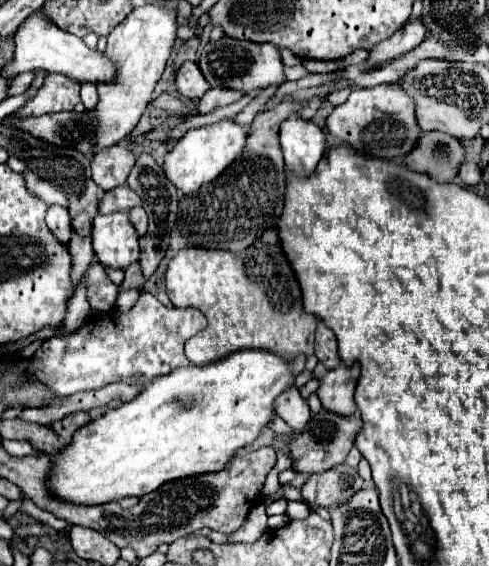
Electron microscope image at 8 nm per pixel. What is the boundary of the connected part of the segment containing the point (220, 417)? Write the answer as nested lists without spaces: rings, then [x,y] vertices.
[[[240,349],[240,351],[234,351],[234,353],[214,361],[214,363],[208,363],[208,365],[178,367],[164,377],[160,375],[160,377],[152,379],[146,385],[146,389],[138,397],[134,397],[132,401],[124,403],[118,409],[108,409],[100,419],[94,419],[94,423],[88,423],[86,427],[82,427],[82,431],[78,431],[78,435],[74,435],[74,443],[66,445],[66,451],[60,451],[54,457],[54,467],[52,467],[52,473],[50,473],[50,491],[64,501],[74,501],[74,503],[80,503],[80,505],[98,505],[98,503],[108,503],[108,501],[120,501],[122,497],[142,497],[142,495],[154,491],[158,485],[162,485],[170,479],[182,479],[182,477],[190,477],[190,475],[220,471],[236,455],[238,449],[250,445],[260,435],[260,431],[266,425],[272,423],[272,419],[276,417],[276,411],[274,411],[276,397],[292,385],[294,385],[292,363],[288,359],[284,359],[282,355],[268,351],[268,349]]]

